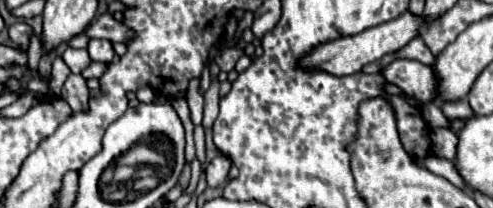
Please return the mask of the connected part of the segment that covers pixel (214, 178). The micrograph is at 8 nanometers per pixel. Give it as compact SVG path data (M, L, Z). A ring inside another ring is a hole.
M219 153L213 161L209 161L209 165L205 167L207 185L209 187L217 187L217 185L225 183L227 175L229 175L229 167L231 167L231 159L225 153Z

